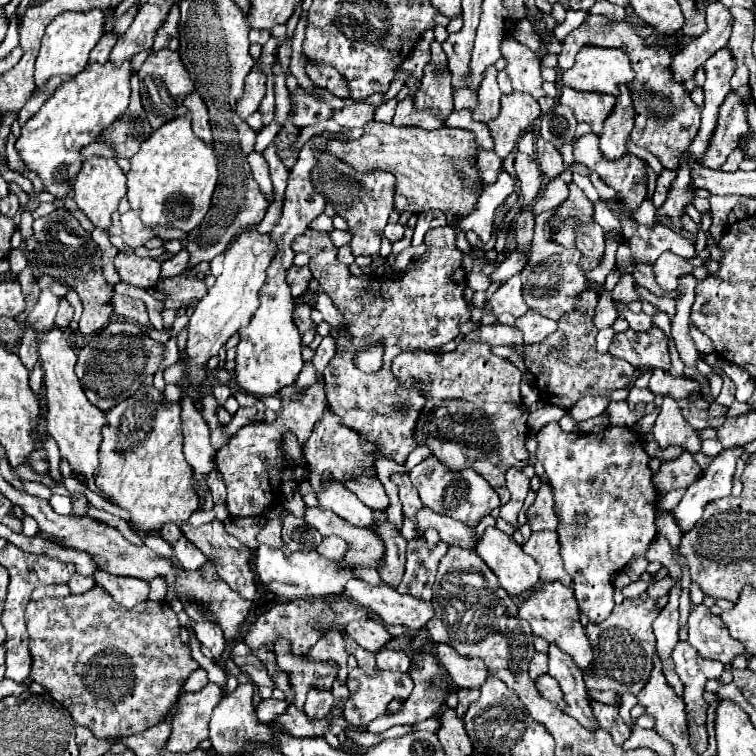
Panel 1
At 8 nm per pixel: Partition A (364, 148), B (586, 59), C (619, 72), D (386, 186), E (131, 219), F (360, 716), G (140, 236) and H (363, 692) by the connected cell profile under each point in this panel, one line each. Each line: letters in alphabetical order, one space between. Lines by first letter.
A
B C
D
E G
F H

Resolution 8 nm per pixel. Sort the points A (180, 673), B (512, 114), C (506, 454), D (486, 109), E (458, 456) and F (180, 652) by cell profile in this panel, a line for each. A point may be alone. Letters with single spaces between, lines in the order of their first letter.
A F
B
C E
D

